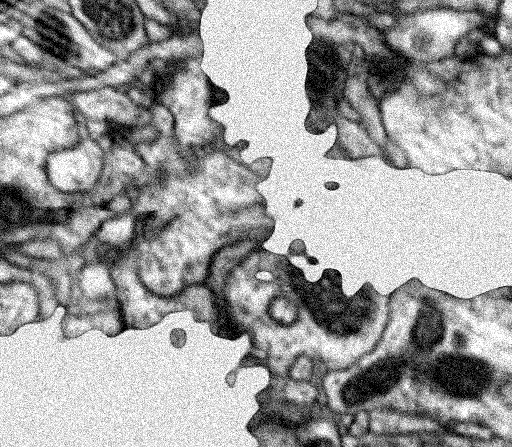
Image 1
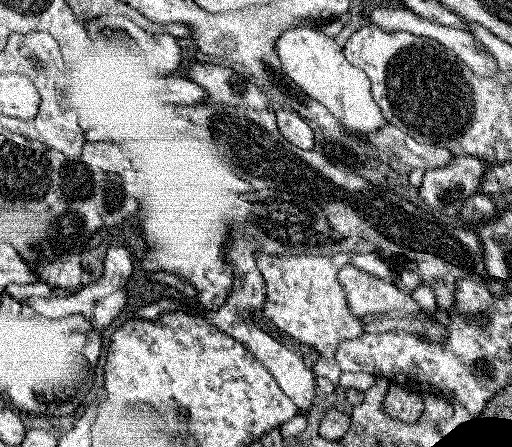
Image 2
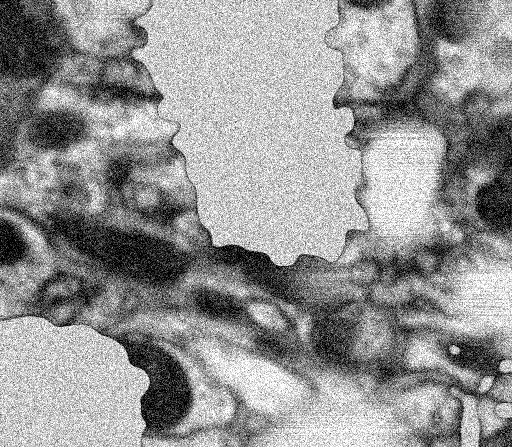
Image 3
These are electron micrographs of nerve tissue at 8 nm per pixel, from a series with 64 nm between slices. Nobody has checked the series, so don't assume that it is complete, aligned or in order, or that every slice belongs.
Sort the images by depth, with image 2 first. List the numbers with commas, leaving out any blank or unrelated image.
2, 3, 1

